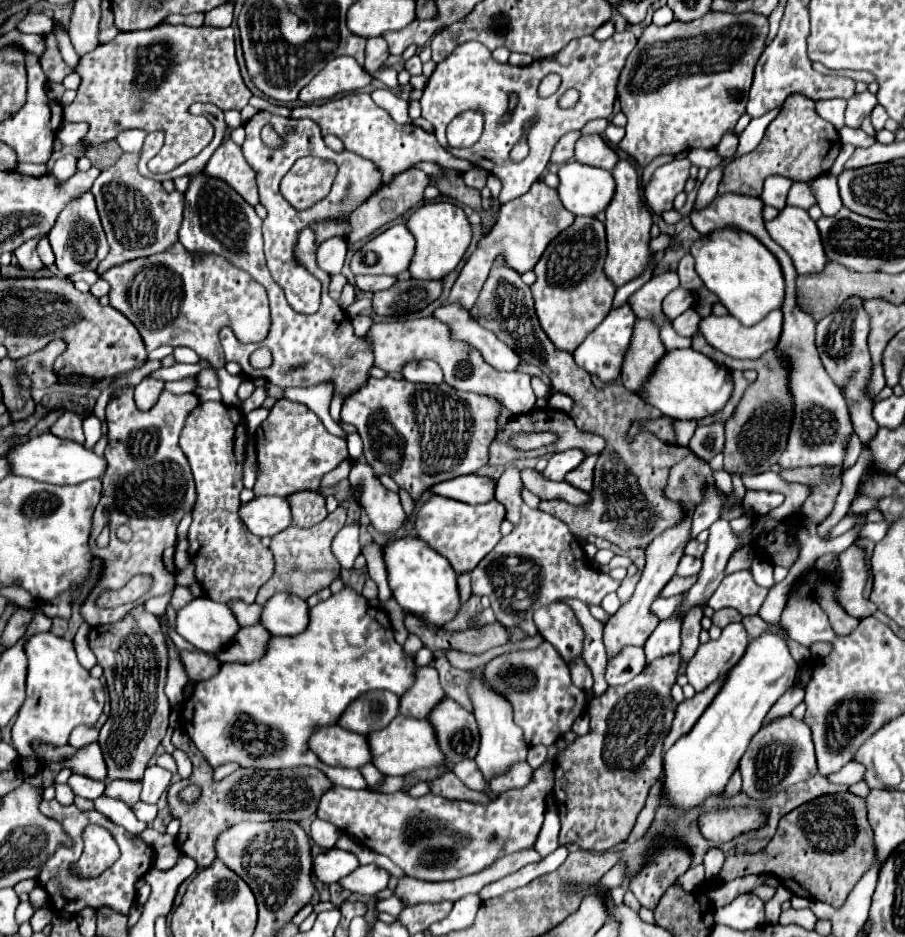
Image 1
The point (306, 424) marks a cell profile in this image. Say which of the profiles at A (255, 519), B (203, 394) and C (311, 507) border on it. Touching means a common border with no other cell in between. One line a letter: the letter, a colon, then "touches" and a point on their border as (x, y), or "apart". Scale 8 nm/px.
A: touches (270, 495)
B: apart
C: touches (302, 490)

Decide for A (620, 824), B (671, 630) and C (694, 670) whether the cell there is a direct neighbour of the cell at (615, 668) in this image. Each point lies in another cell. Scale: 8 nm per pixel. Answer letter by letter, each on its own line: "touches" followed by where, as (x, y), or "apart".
A: touches (630, 679)
B: touches (644, 654)
C: apart

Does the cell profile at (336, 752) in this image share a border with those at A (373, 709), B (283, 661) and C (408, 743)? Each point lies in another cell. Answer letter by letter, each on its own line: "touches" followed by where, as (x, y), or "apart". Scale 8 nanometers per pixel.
A: touches (349, 730)
B: touches (318, 755)
C: touches (368, 746)

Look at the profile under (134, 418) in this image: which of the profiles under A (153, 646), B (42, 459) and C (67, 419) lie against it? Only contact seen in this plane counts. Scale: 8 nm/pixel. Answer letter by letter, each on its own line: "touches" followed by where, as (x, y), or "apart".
A: touches (118, 619)
B: touches (106, 467)
C: apart

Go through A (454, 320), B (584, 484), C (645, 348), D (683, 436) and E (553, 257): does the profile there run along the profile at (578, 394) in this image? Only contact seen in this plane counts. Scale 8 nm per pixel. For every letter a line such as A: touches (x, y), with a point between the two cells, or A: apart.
A: touches (496, 336)
B: touches (593, 473)
C: touches (628, 389)
D: touches (681, 445)
E: touches (541, 326)

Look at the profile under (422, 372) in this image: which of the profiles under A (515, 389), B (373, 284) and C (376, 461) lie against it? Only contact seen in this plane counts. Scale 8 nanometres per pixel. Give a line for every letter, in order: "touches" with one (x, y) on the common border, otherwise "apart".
A: touches (427, 359)
B: apart
C: touches (421, 382)

